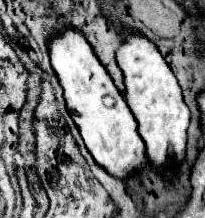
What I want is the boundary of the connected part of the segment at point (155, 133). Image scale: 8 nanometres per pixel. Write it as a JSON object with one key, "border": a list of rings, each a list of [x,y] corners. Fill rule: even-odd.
{"border":[[[125,33],[125,41],[117,47],[115,59],[125,77],[125,99],[139,125],[139,135],[145,141],[147,157],[153,161],[153,165],[183,161],[187,147],[189,109],[183,103],[181,87],[171,67],[161,57],[159,49],[147,37],[141,37],[141,33]]]}

